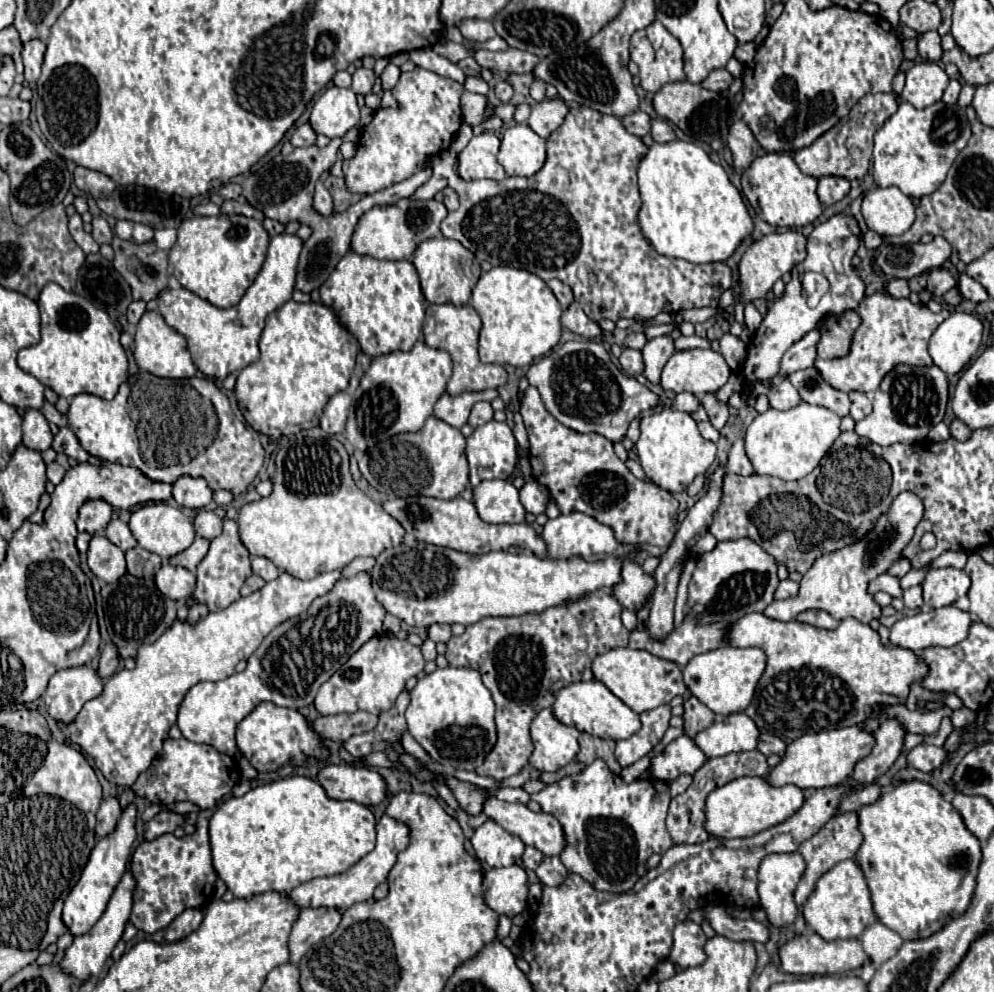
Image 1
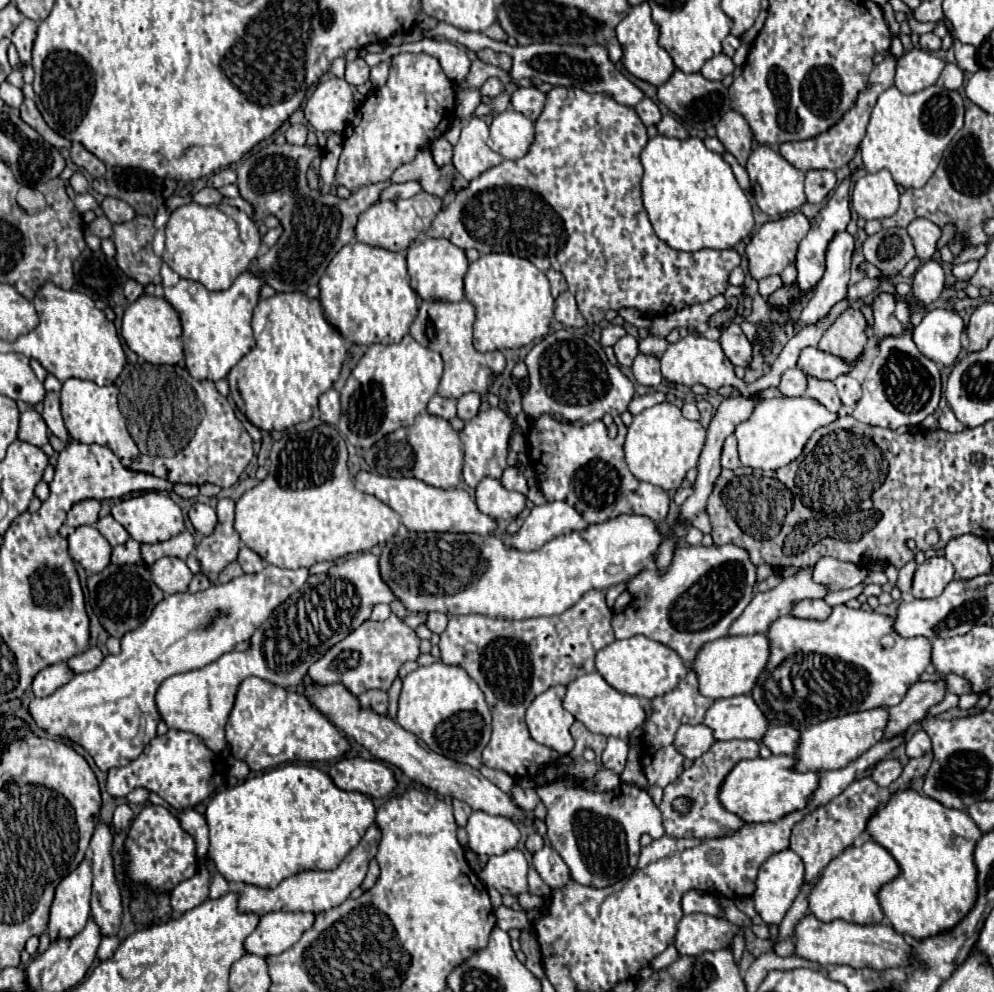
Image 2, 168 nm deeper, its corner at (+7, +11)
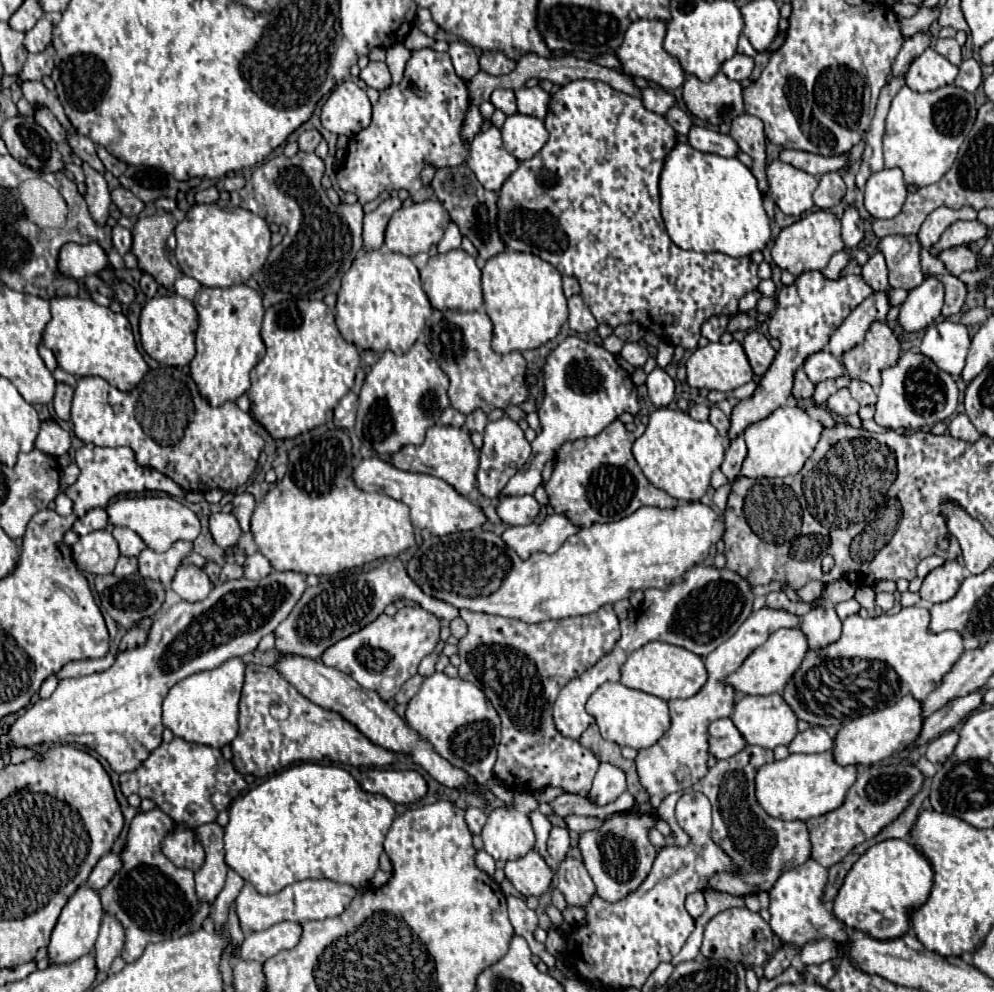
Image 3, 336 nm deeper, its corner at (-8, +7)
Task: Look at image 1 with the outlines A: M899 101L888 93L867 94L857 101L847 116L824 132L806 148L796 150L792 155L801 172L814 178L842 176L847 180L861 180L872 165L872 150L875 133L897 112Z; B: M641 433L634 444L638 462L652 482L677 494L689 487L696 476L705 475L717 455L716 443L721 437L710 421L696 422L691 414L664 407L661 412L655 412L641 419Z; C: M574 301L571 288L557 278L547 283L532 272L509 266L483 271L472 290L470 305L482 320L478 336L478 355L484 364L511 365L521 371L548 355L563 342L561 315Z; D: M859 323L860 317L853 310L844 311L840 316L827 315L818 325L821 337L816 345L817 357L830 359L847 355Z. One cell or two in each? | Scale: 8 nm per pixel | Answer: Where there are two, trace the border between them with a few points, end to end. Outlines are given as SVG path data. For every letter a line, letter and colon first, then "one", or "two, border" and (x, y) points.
A: one
B: two, border (698, 423), (698, 430), (708, 440), (715, 443)
C: two, border (546, 283), (555, 297), (563, 310)
D: one

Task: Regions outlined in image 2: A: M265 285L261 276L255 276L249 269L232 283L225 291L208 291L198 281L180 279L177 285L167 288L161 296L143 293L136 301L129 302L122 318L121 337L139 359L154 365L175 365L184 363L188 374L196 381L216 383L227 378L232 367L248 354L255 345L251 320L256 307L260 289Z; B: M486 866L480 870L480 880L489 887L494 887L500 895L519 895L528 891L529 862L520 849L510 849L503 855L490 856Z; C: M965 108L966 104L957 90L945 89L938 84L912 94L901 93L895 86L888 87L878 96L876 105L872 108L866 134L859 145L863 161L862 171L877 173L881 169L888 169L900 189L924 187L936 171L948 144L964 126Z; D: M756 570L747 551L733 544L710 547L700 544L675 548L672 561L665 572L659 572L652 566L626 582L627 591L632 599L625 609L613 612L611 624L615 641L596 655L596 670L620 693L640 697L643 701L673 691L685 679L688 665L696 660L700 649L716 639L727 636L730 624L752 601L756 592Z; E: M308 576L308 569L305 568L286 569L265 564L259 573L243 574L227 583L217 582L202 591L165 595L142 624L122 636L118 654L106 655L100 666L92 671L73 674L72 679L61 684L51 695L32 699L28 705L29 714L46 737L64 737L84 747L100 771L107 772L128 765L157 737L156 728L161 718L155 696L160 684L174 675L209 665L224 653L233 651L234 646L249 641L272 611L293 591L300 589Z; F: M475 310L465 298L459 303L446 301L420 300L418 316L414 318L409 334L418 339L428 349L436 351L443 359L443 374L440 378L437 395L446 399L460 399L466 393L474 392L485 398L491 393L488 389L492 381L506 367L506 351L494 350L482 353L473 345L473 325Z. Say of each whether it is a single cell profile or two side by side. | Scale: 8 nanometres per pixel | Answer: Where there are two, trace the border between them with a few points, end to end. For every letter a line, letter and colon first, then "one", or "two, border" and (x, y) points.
A: two, border (162, 294), (179, 317), (182, 330), (183, 362)
B: one
C: one
D: two, border (615, 640), (627, 638), (635, 634), (644, 634), (669, 646), (687, 665)
E: one
F: one

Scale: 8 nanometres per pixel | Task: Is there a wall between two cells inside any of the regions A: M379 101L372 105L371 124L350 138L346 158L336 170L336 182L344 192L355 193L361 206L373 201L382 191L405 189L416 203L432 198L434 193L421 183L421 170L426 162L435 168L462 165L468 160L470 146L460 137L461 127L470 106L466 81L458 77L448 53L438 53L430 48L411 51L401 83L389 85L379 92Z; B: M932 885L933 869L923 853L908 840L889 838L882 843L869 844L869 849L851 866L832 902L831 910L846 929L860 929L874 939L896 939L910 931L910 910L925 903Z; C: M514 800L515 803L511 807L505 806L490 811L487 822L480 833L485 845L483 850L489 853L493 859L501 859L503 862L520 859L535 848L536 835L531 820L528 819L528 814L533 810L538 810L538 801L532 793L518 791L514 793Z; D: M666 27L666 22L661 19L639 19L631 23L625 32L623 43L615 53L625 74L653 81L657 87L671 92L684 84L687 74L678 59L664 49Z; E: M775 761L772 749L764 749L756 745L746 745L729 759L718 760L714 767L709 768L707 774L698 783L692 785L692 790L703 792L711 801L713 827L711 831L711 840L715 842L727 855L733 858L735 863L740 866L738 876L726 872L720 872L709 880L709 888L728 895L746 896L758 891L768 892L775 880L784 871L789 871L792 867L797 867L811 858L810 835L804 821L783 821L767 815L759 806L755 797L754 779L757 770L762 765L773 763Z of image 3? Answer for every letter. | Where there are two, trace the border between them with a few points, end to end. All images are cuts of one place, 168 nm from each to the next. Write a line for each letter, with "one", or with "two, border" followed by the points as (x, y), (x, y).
A: one
B: one
C: one
D: one
E: one

